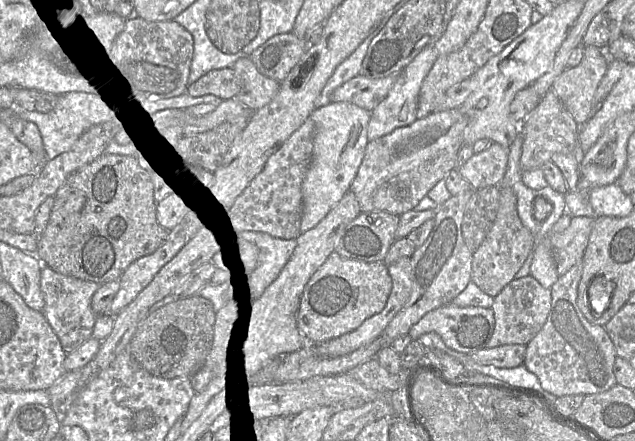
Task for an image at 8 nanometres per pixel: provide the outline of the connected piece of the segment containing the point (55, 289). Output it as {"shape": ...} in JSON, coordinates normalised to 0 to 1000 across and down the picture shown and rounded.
{"shape":[[[79,605],[65,612],[63,653],[69,676],[66,703],[74,730],[90,760],[102,800],[110,800],[145,764],[154,712],[143,696],[148,664],[159,644],[94,621]]]}

